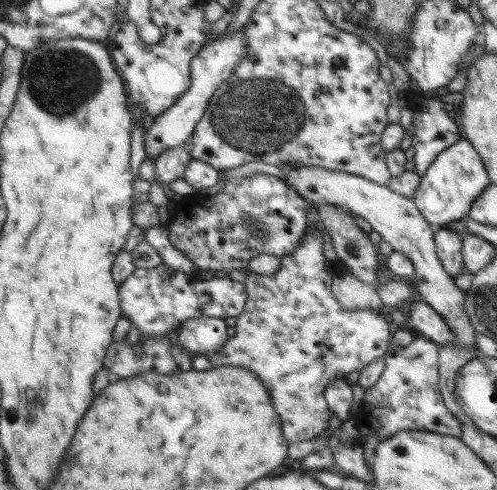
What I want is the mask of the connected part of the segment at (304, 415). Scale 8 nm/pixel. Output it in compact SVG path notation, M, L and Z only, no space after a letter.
M319 224L307 227L297 248L291 254L278 258L281 268L275 274L267 276L248 271L244 283L250 297L246 309L237 317L236 334L217 352L196 354L193 360L197 370L211 370L216 366L250 368L270 390L271 402L281 422L282 437L289 444L311 440L328 426L333 413L324 398L324 389L332 380L344 378L354 370L360 372L366 364L383 357L392 347L388 319L381 317L379 311L347 310L334 299L332 282L336 273L331 262L323 256L323 250L328 249L321 238L323 231L323 226Z

